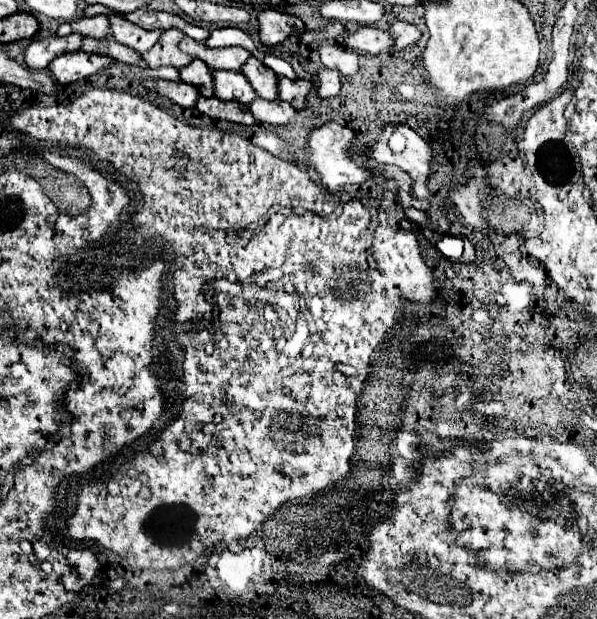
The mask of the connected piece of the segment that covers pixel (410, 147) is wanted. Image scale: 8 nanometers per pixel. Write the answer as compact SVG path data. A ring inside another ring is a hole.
M385 125L381 129L379 139L367 147L367 155L379 163L389 163L389 165L397 165L401 171L405 171L413 183L411 183L411 199L413 199L413 207L415 209L427 209L427 199L429 199L429 191L427 191L427 181L429 181L429 165L431 165L431 147L425 139L421 139L413 129L409 129L407 125Z

